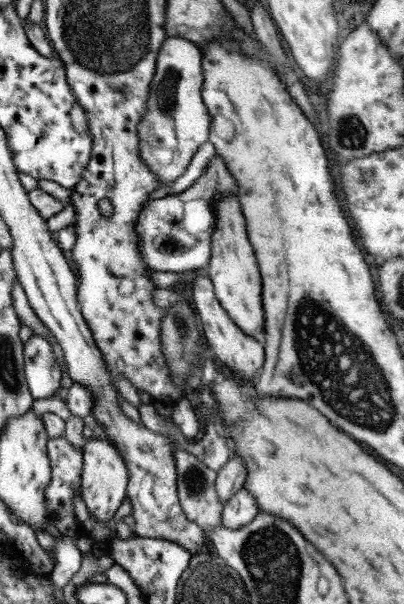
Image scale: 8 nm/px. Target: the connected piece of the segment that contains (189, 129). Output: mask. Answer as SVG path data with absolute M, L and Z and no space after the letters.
M168 37L158 58L159 67L151 85L147 115L143 117L138 130L142 141L143 160L147 162L152 173L159 177L162 185L170 185L184 173L198 147L210 139L211 116L202 98L202 54L198 46L186 38Z

